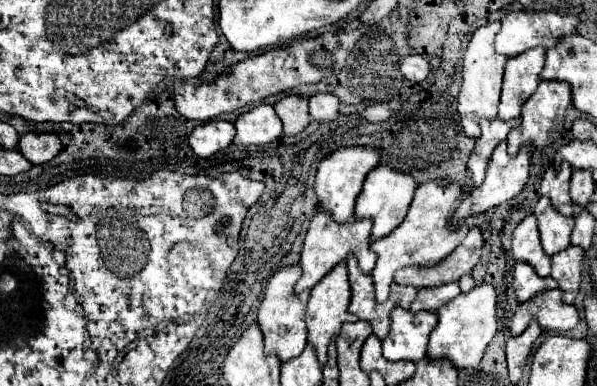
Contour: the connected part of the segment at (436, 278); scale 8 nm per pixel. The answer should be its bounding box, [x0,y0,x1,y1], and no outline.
[395,227,483,289]

